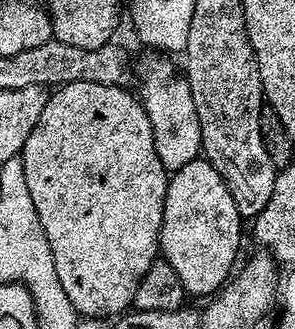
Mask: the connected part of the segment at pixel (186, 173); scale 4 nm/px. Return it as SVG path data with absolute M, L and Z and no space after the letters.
M204 157L193 159L169 175L159 240L160 254L179 273L190 296L212 296L234 274L233 262L241 247L243 220L225 178Z

